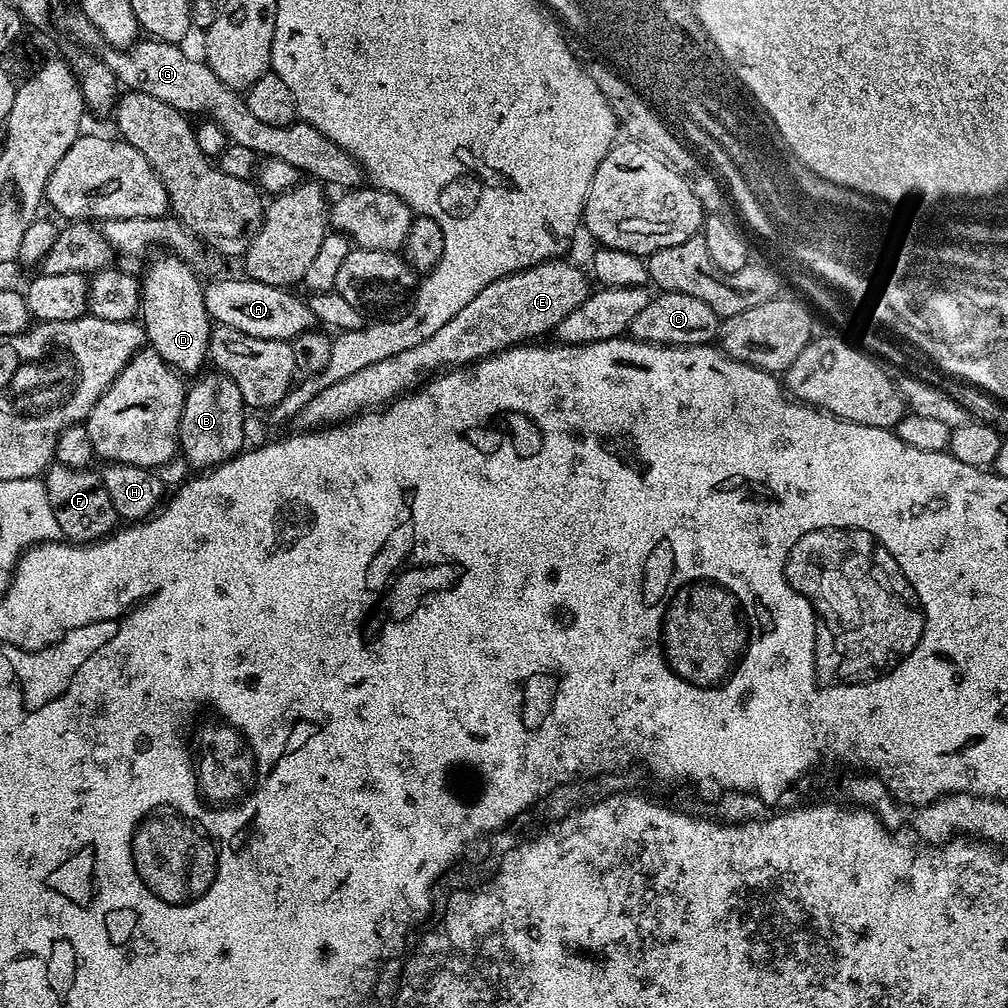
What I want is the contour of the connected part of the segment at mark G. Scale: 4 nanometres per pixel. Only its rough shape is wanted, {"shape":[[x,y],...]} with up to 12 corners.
{"shape":[[140,38],[102,59],[127,91],[222,126],[231,143],[340,190],[360,163],[303,122],[260,121],[180,44]]}

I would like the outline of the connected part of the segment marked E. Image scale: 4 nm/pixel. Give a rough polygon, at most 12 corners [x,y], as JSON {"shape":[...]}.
{"shape":[[564,258],[490,282],[426,342],[314,394],[315,430],[555,333],[590,291]]}

